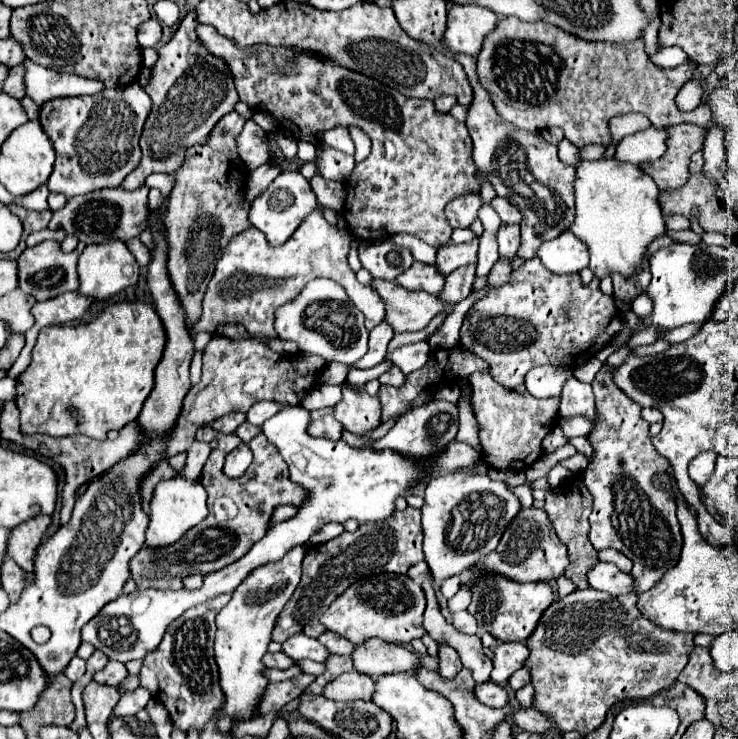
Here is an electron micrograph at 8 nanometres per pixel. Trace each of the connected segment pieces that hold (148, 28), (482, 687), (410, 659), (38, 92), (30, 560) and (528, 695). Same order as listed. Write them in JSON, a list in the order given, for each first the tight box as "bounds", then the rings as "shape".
[{"bounds":[137,18,161,48],"shape":[[[149,18],[147,22],[139,24],[137,28],[137,40],[141,44],[141,48],[153,48],[157,46],[157,42],[161,40],[161,24],[157,18]]]},{"bounds":[473,682,507,708],"shape":[[[483,682],[483,684],[477,684],[473,688],[475,692],[475,698],[481,702],[481,704],[487,704],[491,708],[503,708],[507,704],[507,692],[503,686],[495,684],[495,682]]]},{"bounds":[351,640,419,678],"shape":[[[367,640],[365,644],[357,646],[351,654],[355,670],[369,674],[371,678],[383,676],[383,674],[417,674],[419,666],[419,654],[413,650],[407,650],[403,646],[387,644],[383,640]]]},{"bounds":[25,60,105,104],"shape":[[[25,60],[27,74],[27,96],[35,100],[37,104],[43,104],[51,98],[63,98],[63,96],[83,96],[83,94],[97,94],[105,86],[97,80],[87,80],[85,76],[75,76],[67,72],[55,72],[51,68],[43,68],[39,64],[33,64],[31,60]]]},{"bounds":[7,516,51,572],"shape":[[[37,516],[19,524],[19,528],[11,530],[11,540],[7,546],[7,556],[27,572],[35,570],[35,554],[41,544],[45,530],[51,526],[51,516]]]},{"bounds":[515,684,533,708],"shape":[[[531,684],[523,686],[521,690],[517,690],[515,696],[517,696],[517,702],[519,702],[521,708],[529,708],[529,706],[533,706],[533,686],[531,686]]]}]

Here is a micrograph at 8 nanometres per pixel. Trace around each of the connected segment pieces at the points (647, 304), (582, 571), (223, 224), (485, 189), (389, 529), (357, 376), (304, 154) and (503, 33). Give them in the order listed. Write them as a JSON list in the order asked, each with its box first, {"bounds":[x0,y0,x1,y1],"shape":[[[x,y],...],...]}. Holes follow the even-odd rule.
[{"bounds":[633,296,653,318],"shape":[[[637,296],[635,302],[633,302],[633,312],[639,316],[639,318],[645,318],[653,308],[653,302],[649,296]]]},{"bounds":[525,472,599,590],"shape":[[[577,472],[573,478],[567,480],[567,484],[561,484],[561,486],[551,486],[547,482],[547,476],[535,480],[535,482],[525,482],[529,484],[533,490],[535,488],[541,488],[547,492],[547,504],[545,504],[545,510],[549,514],[549,520],[553,522],[555,530],[557,530],[557,536],[559,540],[569,548],[569,566],[565,570],[565,576],[573,580],[573,584],[577,586],[577,590],[585,590],[589,588],[587,584],[587,572],[599,562],[599,556],[597,556],[597,550],[589,544],[589,514],[591,514],[591,492],[587,492],[585,484],[583,484],[583,478],[581,478],[583,472]]]},{"bounds":[163,110,251,326],"shape":[[[233,110],[211,130],[207,144],[187,148],[183,168],[175,172],[175,186],[167,198],[167,216],[163,218],[169,246],[167,268],[173,288],[187,312],[189,326],[201,316],[201,300],[213,276],[217,256],[223,254],[223,248],[235,234],[251,226],[247,218],[249,202],[245,200],[249,168],[245,168],[237,152],[237,136],[245,122],[247,120]],[[221,132],[225,132],[225,136],[221,136]]]},{"bounds":[476,170,496,204],"shape":[[[477,170],[476,177],[482,182],[481,194],[483,194],[483,198],[485,198],[485,204],[490,204],[491,198],[496,196],[495,190],[492,188],[487,177],[485,177],[480,170]]]},{"bounds":[273,506,425,642],"shape":[[[411,506],[405,512],[395,512],[385,522],[363,524],[353,534],[343,532],[335,540],[309,548],[303,560],[303,578],[277,618],[273,640],[283,642],[295,634],[317,638],[327,630],[323,624],[319,624],[321,614],[327,612],[331,602],[335,602],[335,598],[341,596],[349,588],[349,584],[359,582],[363,576],[373,576],[375,572],[405,574],[409,566],[421,560],[425,560],[421,510],[415,510]]]},{"bounds":[347,358,393,386],"shape":[[[385,358],[383,362],[379,362],[377,366],[369,368],[369,370],[351,368],[351,370],[349,370],[349,376],[347,376],[347,382],[355,384],[355,386],[363,386],[363,384],[367,384],[369,380],[375,380],[375,378],[379,378],[381,374],[385,374],[385,372],[387,372],[387,368],[393,368],[391,360],[387,360],[387,358]]]},{"bounds":[297,140,316,163],"shape":[[[299,140],[297,142],[298,151],[297,157],[305,163],[305,159],[311,159],[313,163],[316,162],[316,146],[309,142],[303,142]]]},{"bounds":[475,16,711,148],"shape":[[[511,16],[497,22],[497,26],[485,36],[481,52],[475,56],[479,84],[483,84],[483,88],[491,96],[491,102],[495,104],[495,110],[503,120],[531,132],[541,132],[543,128],[559,126],[565,132],[565,138],[571,140],[577,148],[587,144],[611,146],[613,136],[609,132],[609,120],[617,114],[627,112],[645,114],[651,120],[653,128],[669,128],[675,124],[697,124],[701,128],[707,128],[707,124],[711,122],[711,108],[707,108],[707,102],[699,104],[691,112],[683,112],[675,104],[677,92],[685,82],[691,80],[695,68],[697,64],[691,60],[685,60],[675,68],[653,66],[645,52],[643,40],[627,44],[585,42],[551,24],[529,24]]]}]

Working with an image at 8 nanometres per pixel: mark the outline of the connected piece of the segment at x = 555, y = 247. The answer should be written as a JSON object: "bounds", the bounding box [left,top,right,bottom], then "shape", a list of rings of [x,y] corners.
{"bounds":[537,232,587,274],"shape":[[[563,232],[555,240],[541,244],[537,256],[551,272],[557,274],[573,274],[587,266],[587,248],[583,248],[583,240],[573,232]]]}

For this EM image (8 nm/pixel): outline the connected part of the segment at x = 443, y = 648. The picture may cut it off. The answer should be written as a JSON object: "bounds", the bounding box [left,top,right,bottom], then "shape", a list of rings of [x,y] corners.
{"bounds":[439,644,463,678],"shape":[[[439,644],[439,674],[443,678],[453,678],[453,676],[457,676],[457,672],[461,668],[463,668],[463,664],[461,664],[455,648],[451,648],[447,644]]]}

